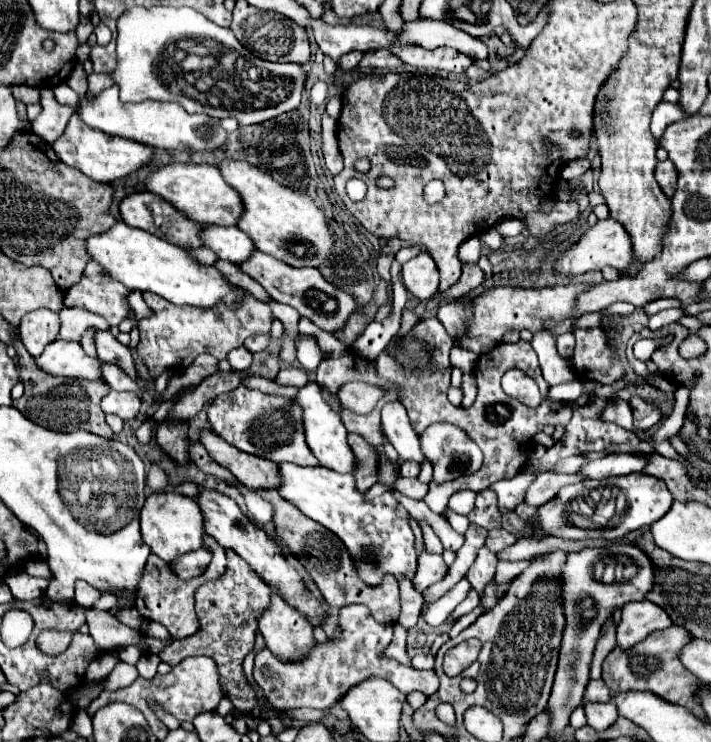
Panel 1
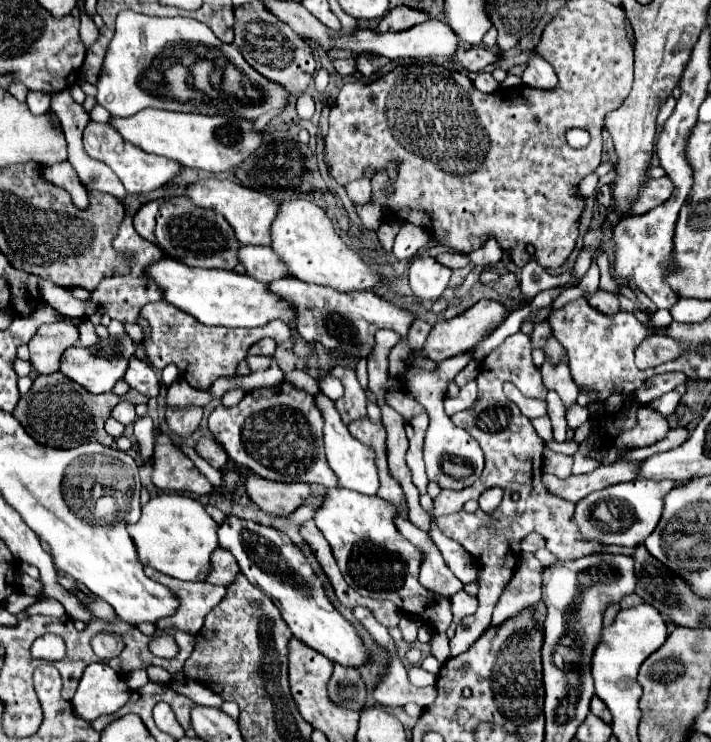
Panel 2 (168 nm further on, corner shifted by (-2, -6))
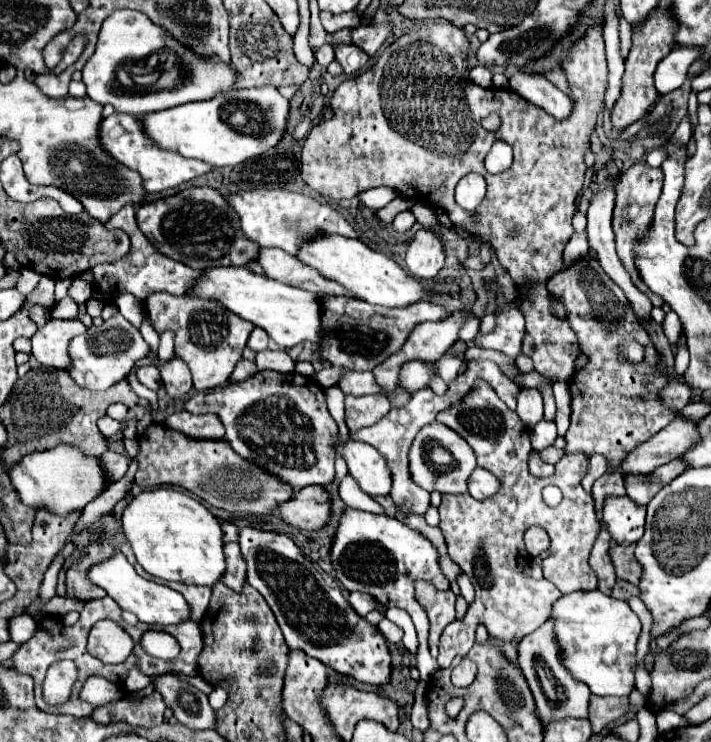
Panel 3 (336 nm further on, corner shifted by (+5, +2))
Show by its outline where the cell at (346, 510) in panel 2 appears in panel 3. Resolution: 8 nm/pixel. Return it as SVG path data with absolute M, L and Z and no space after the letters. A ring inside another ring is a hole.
M345 507L339 515L339 527L335 529L329 555L331 555L331 565L335 569L335 577L347 591L369 593L385 607L399 607L411 615L419 635L419 651L415 655L417 669L423 681L431 679L431 675L439 669L439 663L431 659L429 653L427 645L429 621L427 615L423 615L423 607L415 601L415 581L423 579L435 585L435 589L439 591L449 589L449 579L439 569L437 551L433 549L433 545L421 533L407 529L395 517L375 515L359 511L355 507Z

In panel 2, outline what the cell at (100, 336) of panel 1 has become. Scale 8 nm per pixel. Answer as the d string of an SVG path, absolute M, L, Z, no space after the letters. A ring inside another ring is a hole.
M136 357L130 359L130 365L128 365L124 381L132 389L140 391L146 397L156 397L158 391L160 391L160 379L158 379L158 373L154 371L154 367L144 363L144 361L140 361L140 359L136 359Z

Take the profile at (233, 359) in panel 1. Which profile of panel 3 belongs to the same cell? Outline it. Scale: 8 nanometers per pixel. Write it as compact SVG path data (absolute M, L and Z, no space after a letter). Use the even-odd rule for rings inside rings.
M259 351L255 357L255 363L259 367L259 371L271 369L271 371L281 371L281 373L291 373L295 363L289 357L287 351Z

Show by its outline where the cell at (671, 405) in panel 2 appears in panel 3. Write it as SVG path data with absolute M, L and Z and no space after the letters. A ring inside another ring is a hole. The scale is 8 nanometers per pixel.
M681 347L681 349L677 351L677 355L675 355L675 371L673 371L675 379L681 379L681 375L683 375L685 369L687 369L687 365L689 365L689 351L687 351L685 347Z

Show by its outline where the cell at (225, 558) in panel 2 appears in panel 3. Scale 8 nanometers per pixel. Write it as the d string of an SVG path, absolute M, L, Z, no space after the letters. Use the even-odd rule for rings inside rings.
M225 543L223 545L225 557L227 557L227 573L223 573L221 581L231 587L233 591L241 591L245 583L245 561L241 557L237 543Z

